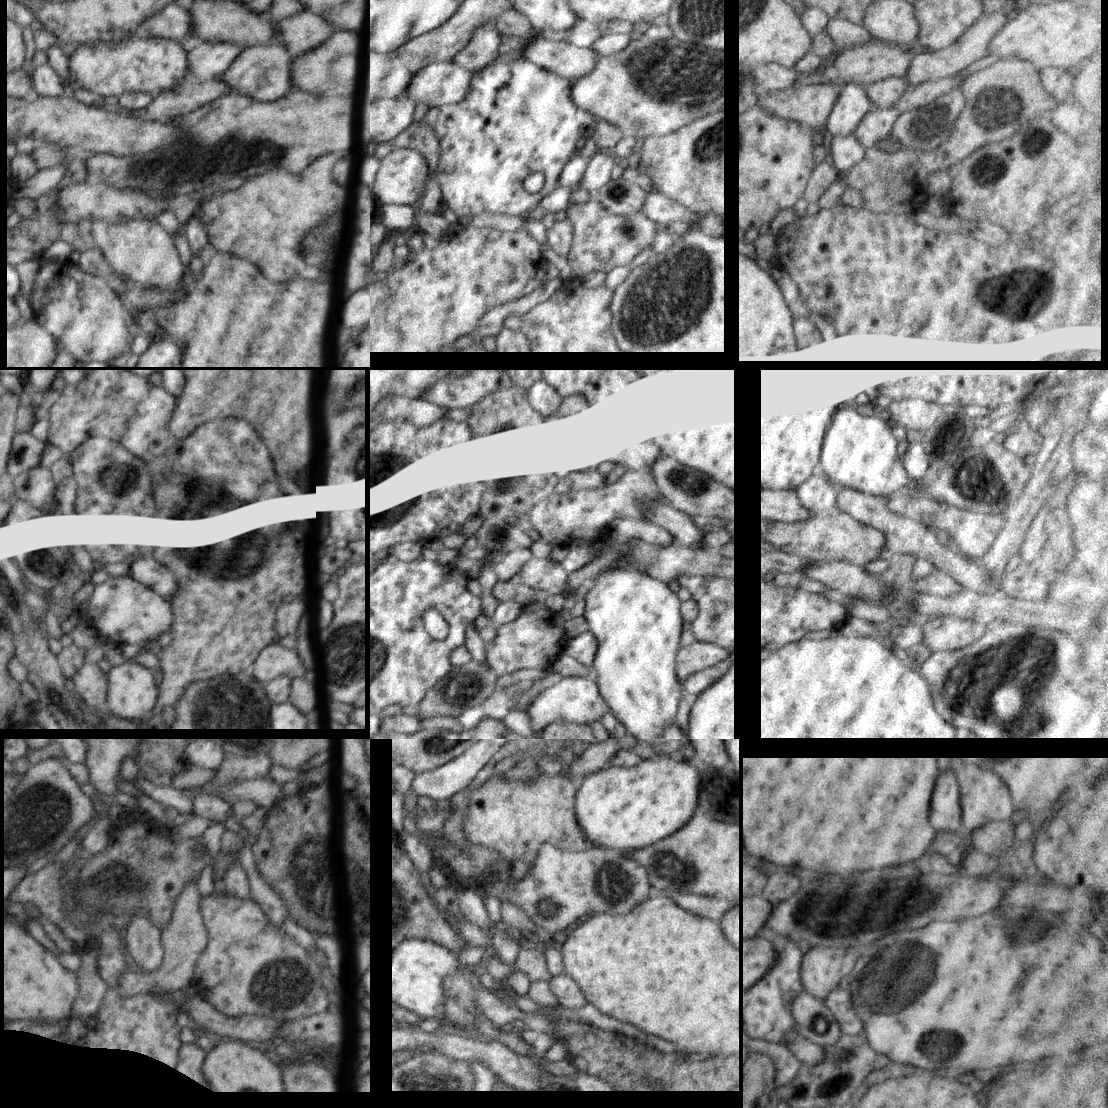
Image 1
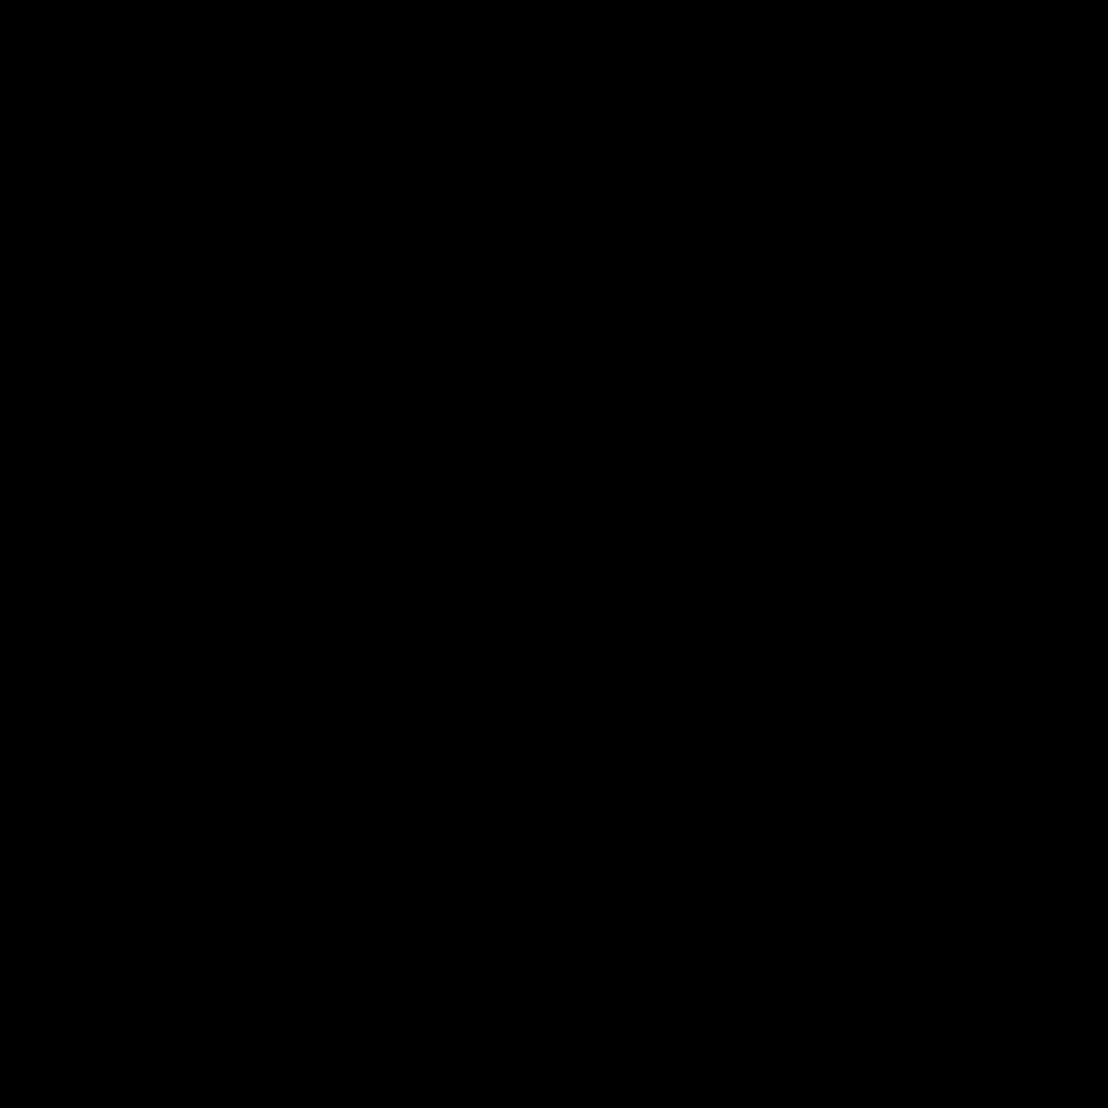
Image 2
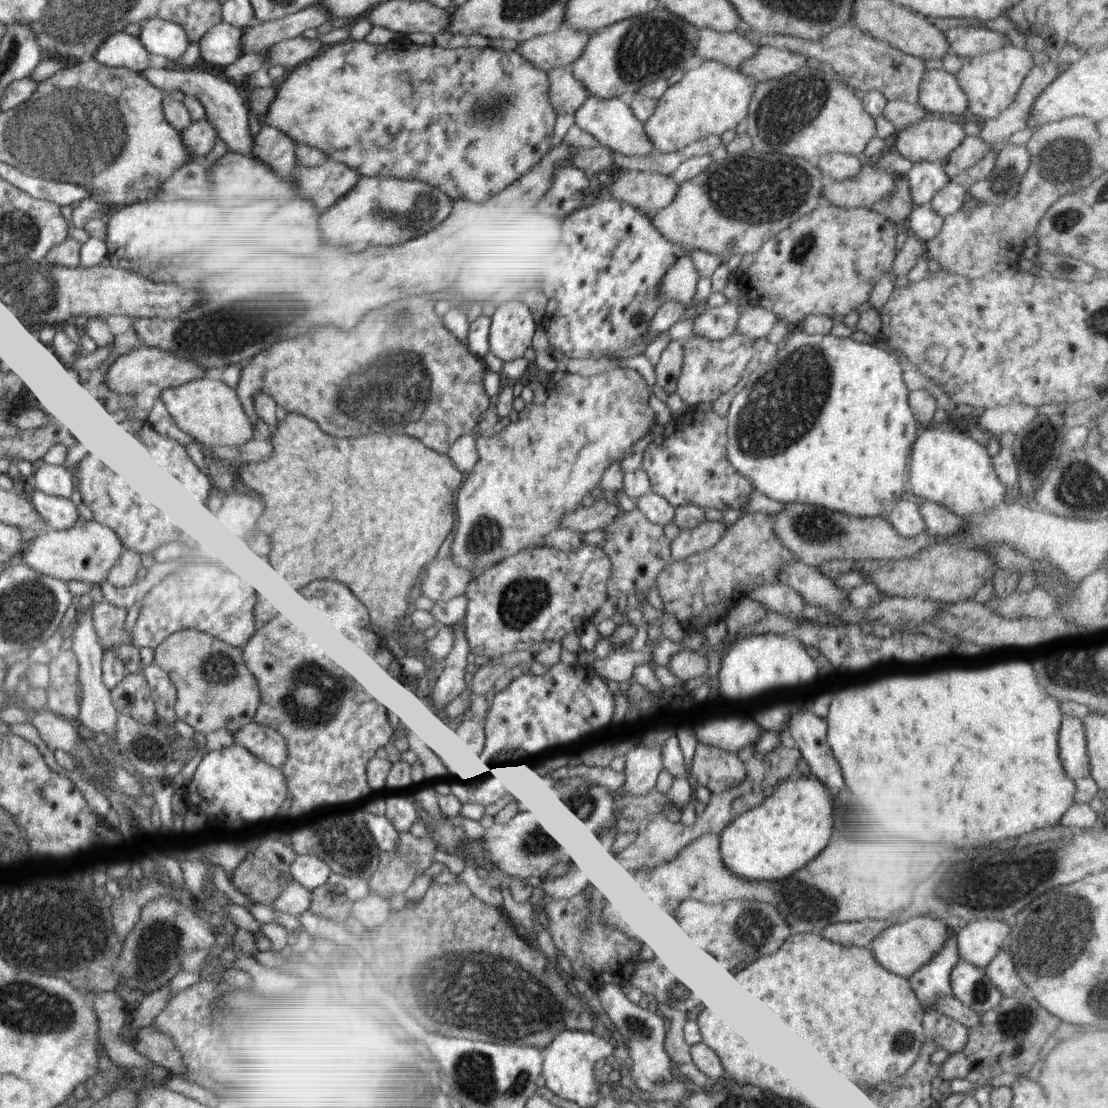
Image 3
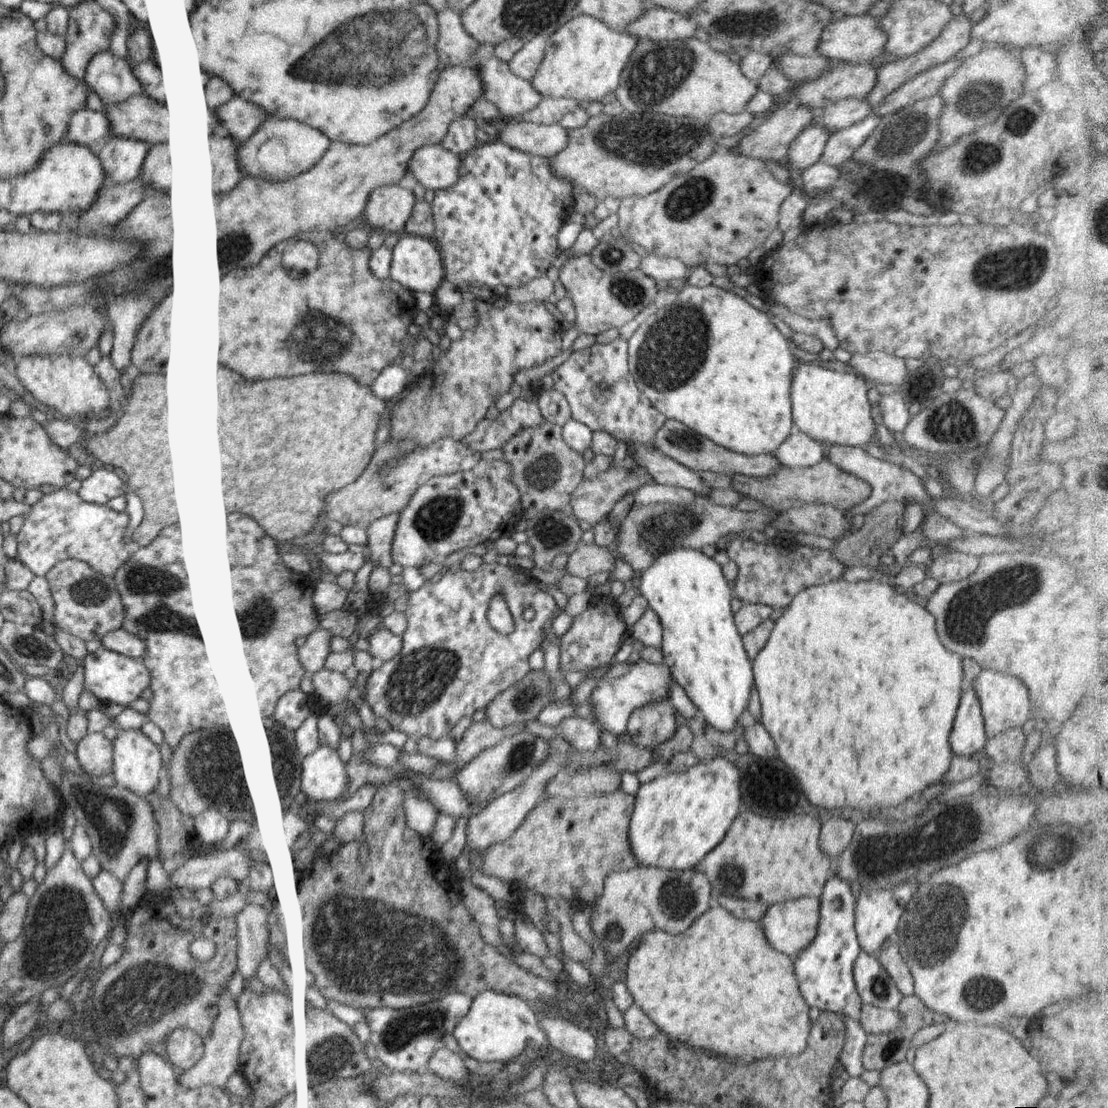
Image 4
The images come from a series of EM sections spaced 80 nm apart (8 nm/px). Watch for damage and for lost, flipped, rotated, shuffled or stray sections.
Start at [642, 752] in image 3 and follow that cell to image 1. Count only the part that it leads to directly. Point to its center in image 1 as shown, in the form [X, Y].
[441, 785]

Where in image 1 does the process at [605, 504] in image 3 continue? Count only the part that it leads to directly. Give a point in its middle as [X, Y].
[454, 393]

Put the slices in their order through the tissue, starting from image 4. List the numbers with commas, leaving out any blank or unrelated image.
4, 1, 3

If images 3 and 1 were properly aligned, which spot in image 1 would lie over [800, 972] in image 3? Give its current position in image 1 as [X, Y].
[647, 940]

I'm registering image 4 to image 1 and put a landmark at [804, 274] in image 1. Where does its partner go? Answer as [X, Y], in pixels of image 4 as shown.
[788, 296]

